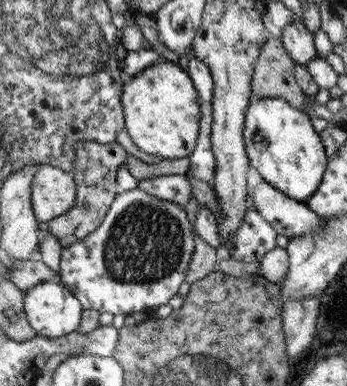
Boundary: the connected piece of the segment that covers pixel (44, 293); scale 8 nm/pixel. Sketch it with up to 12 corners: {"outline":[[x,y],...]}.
{"outline":[[58,281],[25,292],[36,335],[78,331],[81,302]]}

